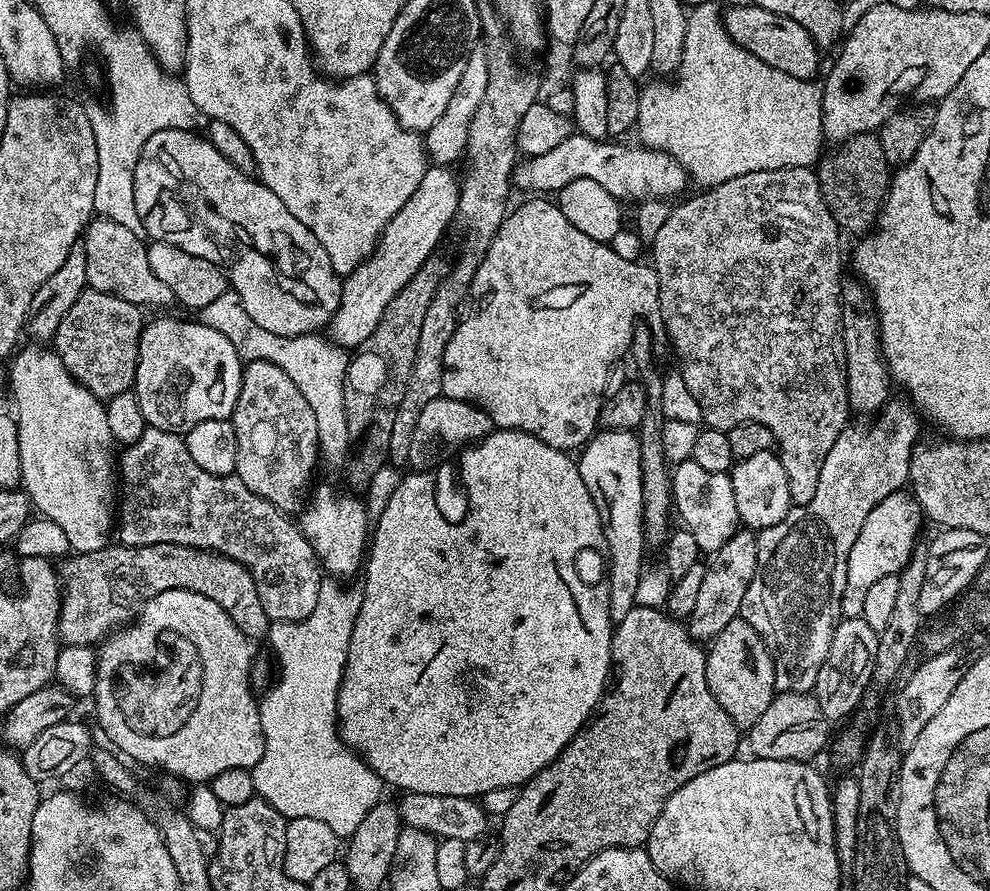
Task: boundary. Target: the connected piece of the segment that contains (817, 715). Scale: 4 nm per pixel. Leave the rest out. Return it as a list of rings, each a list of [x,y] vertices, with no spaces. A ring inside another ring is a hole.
[[[781,692],[773,696],[770,705],[754,726],[747,731],[746,744],[749,744],[755,759],[782,761],[811,761],[829,745],[832,724],[825,718],[815,695],[801,692]]]

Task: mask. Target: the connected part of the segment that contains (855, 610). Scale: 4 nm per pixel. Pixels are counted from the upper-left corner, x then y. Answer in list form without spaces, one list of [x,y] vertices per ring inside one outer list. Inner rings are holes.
[[[901,490],[891,492],[870,514],[866,514],[866,522],[862,522],[862,530],[858,534],[858,542],[850,546],[850,558],[846,566],[846,590],[840,599],[840,611],[845,617],[860,616],[862,602],[866,602],[866,590],[878,582],[878,578],[886,578],[900,573],[918,547],[916,540],[920,536],[920,520],[922,513],[915,496]]]

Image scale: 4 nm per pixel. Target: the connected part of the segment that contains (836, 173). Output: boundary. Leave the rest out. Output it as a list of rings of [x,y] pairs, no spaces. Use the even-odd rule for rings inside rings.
[[[876,134],[852,136],[833,148],[836,149],[829,156],[827,153],[815,169],[820,193],[836,225],[845,233],[853,232],[856,238],[860,238],[873,231],[880,209],[884,207],[884,200],[888,197],[890,166]]]

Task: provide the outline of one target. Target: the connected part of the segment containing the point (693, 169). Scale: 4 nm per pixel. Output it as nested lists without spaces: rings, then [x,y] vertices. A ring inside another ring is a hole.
[[[700,4],[696,9],[688,12],[688,25],[686,26],[686,40],[682,46],[682,62],[674,73],[676,84],[644,84],[640,89],[638,98],[638,118],[635,131],[640,132],[639,143],[645,148],[653,148],[659,152],[665,152],[670,158],[674,158],[684,167],[688,173],[689,181],[701,189],[713,188],[722,182],[730,182],[730,178],[742,178],[742,174],[754,174],[758,170],[778,170],[779,168],[812,168],[821,159],[820,144],[825,143],[824,123],[822,122],[822,102],[824,101],[823,87],[815,79],[799,80],[790,74],[782,74],[782,70],[774,70],[766,66],[754,54],[750,54],[741,48],[735,40],[728,37],[728,31],[724,28],[722,8],[716,4]]]

